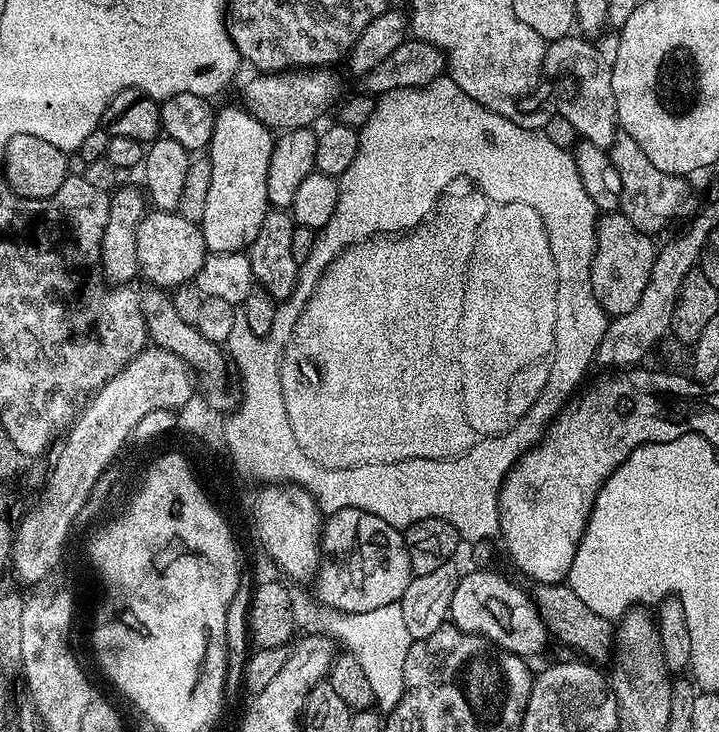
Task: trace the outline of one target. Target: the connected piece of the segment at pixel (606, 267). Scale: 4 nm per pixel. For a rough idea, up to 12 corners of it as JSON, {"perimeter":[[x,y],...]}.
{"perimeter":[[624,213],[597,221],[591,286],[613,317],[638,304],[658,251]]}

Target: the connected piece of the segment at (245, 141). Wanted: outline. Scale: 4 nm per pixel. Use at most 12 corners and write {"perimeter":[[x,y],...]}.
{"perimeter":[[243,106],[215,113],[209,253],[252,247],[270,211],[273,129]]}

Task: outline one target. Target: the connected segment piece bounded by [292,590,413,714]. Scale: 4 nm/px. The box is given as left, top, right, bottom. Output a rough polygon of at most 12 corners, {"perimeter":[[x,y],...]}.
{"perimeter":[[292,592],[297,629],[362,662],[375,707],[404,693],[413,642],[400,603],[362,614]]}

